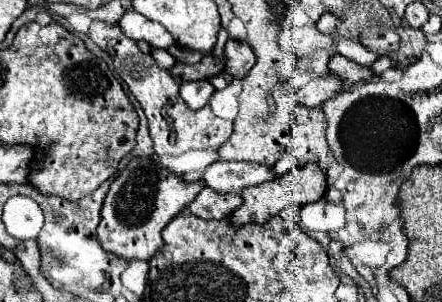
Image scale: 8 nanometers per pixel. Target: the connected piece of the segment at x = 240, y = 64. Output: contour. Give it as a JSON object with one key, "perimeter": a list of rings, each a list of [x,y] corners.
{"perimeter":[[[227,40],[225,58],[227,58],[225,74],[229,74],[231,78],[247,76],[247,72],[255,64],[255,54],[253,54],[251,46],[247,42],[239,42],[239,40]]]}

